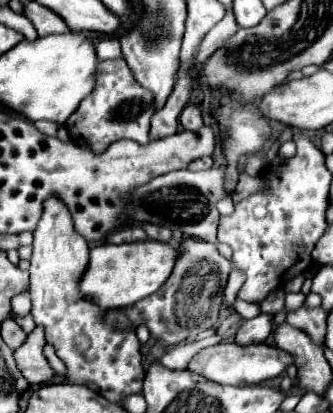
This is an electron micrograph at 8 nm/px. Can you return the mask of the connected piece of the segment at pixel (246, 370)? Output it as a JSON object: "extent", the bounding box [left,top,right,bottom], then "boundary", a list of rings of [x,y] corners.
{"extent":[189,343,293,385],"boundary":[[[217,343],[213,347],[203,349],[199,355],[195,355],[189,363],[189,369],[221,385],[257,385],[261,381],[283,375],[289,365],[293,365],[293,357],[289,353],[283,353],[283,349],[277,349],[265,343],[259,343],[259,345]]]}

